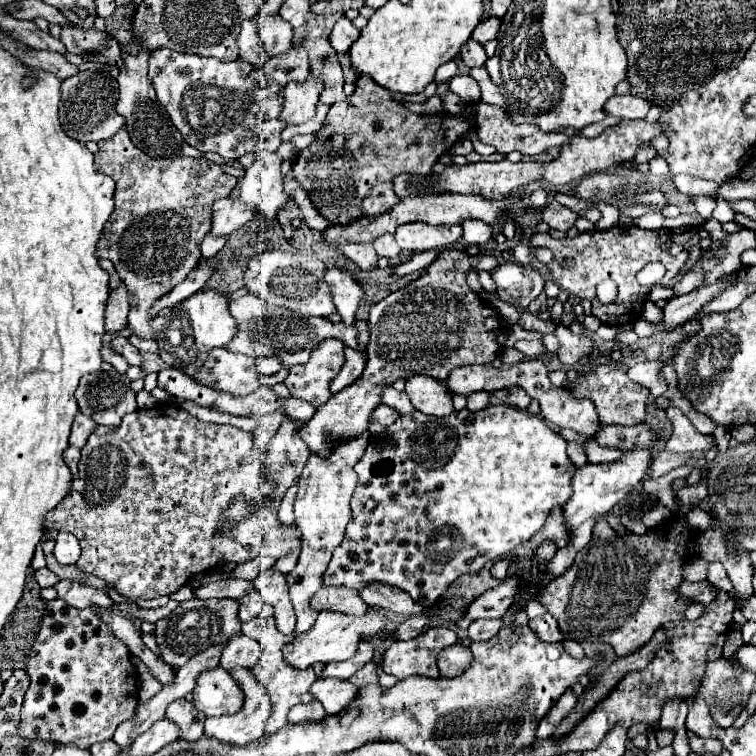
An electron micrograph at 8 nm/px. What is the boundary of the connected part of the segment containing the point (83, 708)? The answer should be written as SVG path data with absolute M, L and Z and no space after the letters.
M62 599L48 601L40 631L30 647L26 673L30 677L30 687L20 711L18 737L50 741L56 745L74 743L80 749L90 749L90 745L98 741L112 739L116 727L134 717L138 705L138 673L130 663L130 651L126 645L118 643L110 629L106 629L106 623L98 617L98 609L94 607L74 609Z

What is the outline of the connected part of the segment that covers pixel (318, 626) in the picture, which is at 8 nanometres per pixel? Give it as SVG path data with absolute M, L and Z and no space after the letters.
M338 611L320 613L316 623L302 635L298 635L292 643L284 645L284 657L290 665L298 669L306 669L314 663L328 663L328 661L344 661L354 657L358 645L366 641L366 637L378 637L380 631L388 625L384 615L364 615L364 617L344 617Z

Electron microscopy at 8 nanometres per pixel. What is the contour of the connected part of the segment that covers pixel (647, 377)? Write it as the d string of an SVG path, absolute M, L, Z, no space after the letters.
M644 361L644 363L632 365L630 371L628 371L628 375L632 377L632 381L642 383L644 387L650 389L650 399L652 401L656 401L668 389L668 383L660 377L662 367L664 367L662 361Z

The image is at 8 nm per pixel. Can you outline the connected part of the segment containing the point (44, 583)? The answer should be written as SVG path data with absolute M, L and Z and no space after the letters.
M46 567L44 569L38 569L34 575L36 575L36 581L40 583L40 587L50 587L50 585L56 585L60 581L60 577L54 575L52 571L48 571Z

